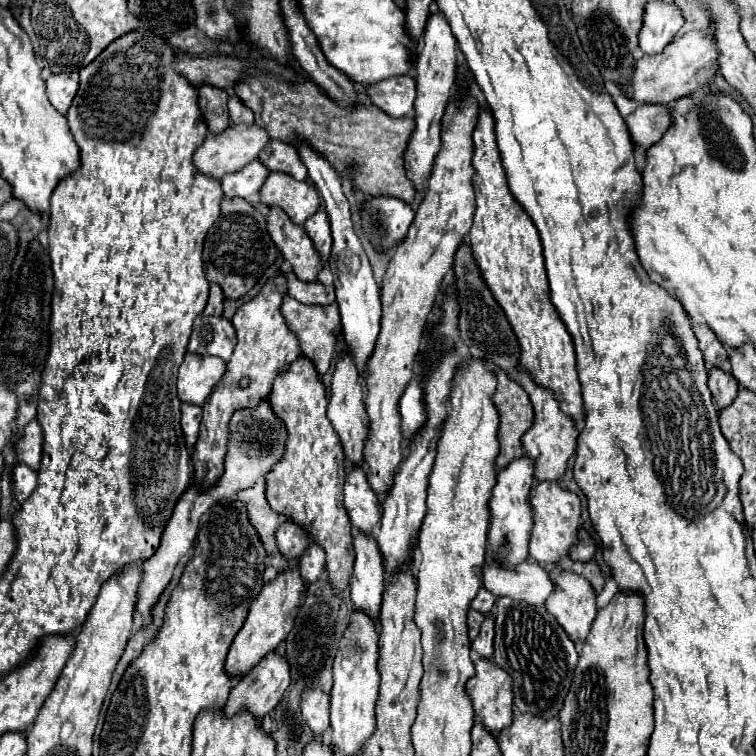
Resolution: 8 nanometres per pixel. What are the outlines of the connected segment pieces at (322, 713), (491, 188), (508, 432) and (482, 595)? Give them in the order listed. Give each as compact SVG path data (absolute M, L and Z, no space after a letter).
M308 688L300 700L300 712L304 722L314 732L314 736L324 736L324 732L330 728L328 694L324 694L322 690Z
M480 106L478 124L472 134L474 140L474 194L476 194L476 212L472 228L468 232L472 254L484 274L488 288L494 292L496 302L500 302L514 334L520 342L520 366L540 384L554 392L560 402L560 410L574 420L584 420L580 382L576 374L574 360L574 342L558 316L556 308L548 298L548 280L542 256L540 234L524 212L524 208L514 200L508 190L506 174L500 162L496 136L494 136L494 118L488 108Z
M494 368L492 372L496 374L498 380L492 402L500 416L500 426L498 426L500 452L496 456L496 468L500 470L508 466L508 462L524 454L520 438L526 432L526 428L530 428L530 422L534 420L534 412L526 390L518 382L514 382L500 368Z
M480 588L480 590L478 590L478 594L474 596L474 600L470 602L470 608L480 610L480 612L484 612L484 614L486 614L486 612L490 612L490 610L492 610L494 600L496 600L496 598L492 598L492 594L488 594L488 590Z

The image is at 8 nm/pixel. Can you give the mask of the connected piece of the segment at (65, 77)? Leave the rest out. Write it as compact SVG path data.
M70 72L70 74L52 74L48 80L46 80L46 92L48 92L48 98L50 98L50 104L66 116L76 92L78 92L78 72Z

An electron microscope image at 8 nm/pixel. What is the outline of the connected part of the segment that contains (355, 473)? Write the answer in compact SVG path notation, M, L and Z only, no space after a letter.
M352 466L346 472L344 506L348 510L352 526L358 532L364 534L374 532L376 524L380 522L380 504L378 504L378 496L368 486L364 478L364 470L360 466Z

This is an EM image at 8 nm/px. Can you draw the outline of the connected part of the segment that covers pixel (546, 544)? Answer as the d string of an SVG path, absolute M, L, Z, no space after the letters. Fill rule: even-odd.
M536 482L530 490L530 504L534 512L534 526L528 544L530 556L546 566L560 562L576 544L576 530L580 526L580 498L570 490L564 490L558 482Z

